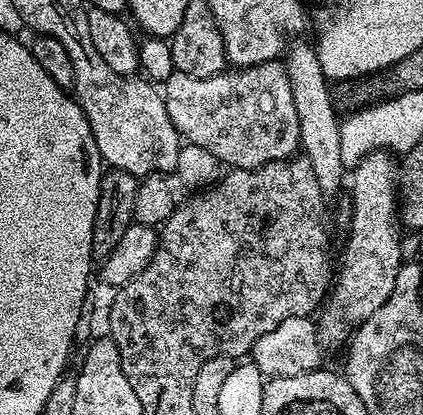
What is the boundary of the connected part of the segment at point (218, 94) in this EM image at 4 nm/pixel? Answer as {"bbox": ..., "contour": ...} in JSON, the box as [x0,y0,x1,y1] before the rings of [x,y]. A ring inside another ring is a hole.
{"bbox":[163,60,301,170],"contour":[[[274,60],[258,66],[226,68],[220,74],[200,78],[173,70],[163,82],[163,97],[167,116],[178,134],[190,146],[207,148],[211,156],[234,170],[254,170],[268,162],[283,162],[298,153],[301,145],[299,116],[295,112],[295,96],[291,96],[291,80],[284,61]]]}

